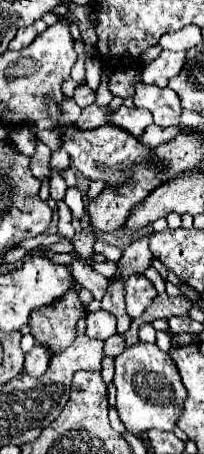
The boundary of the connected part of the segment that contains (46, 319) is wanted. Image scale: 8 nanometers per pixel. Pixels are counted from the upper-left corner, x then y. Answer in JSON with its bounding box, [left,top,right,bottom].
[29,289,85,353]

